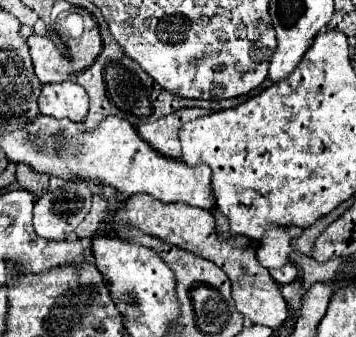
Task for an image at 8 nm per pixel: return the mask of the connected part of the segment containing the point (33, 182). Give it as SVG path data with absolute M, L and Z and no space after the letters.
M25 164L17 166L17 182L21 184L21 188L25 188L37 196L47 192L47 188L49 188L49 178L45 174L39 174L39 172L27 168Z

